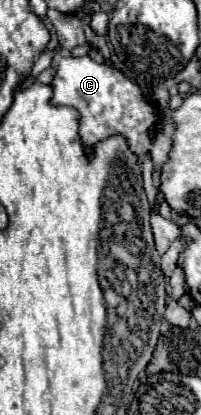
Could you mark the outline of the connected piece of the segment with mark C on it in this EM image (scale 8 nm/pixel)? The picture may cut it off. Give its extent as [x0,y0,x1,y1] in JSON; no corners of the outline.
[50,49,158,157]

